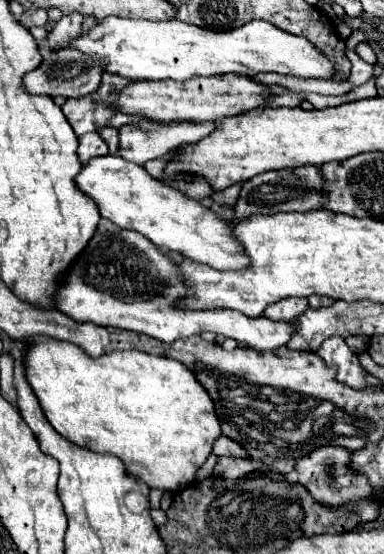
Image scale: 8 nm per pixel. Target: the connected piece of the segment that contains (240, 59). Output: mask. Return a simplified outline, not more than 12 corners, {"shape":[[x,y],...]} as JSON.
{"shape":[[109,16],[71,46],[129,80],[335,78],[263,20],[213,32]]}

